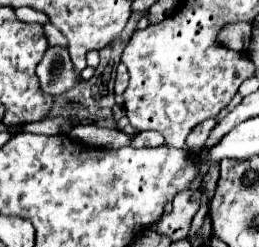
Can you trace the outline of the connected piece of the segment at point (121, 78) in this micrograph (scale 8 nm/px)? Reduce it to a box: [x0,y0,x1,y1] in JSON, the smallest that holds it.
[114,64,128,96]

